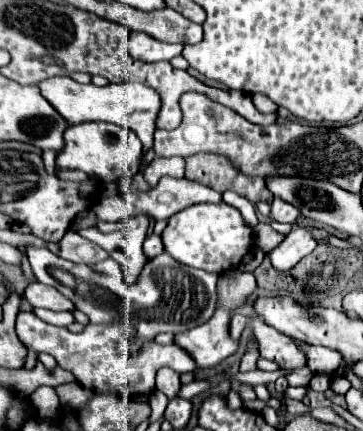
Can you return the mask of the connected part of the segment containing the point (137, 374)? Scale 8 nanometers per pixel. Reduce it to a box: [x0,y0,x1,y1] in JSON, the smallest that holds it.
[17,312,195,398]

